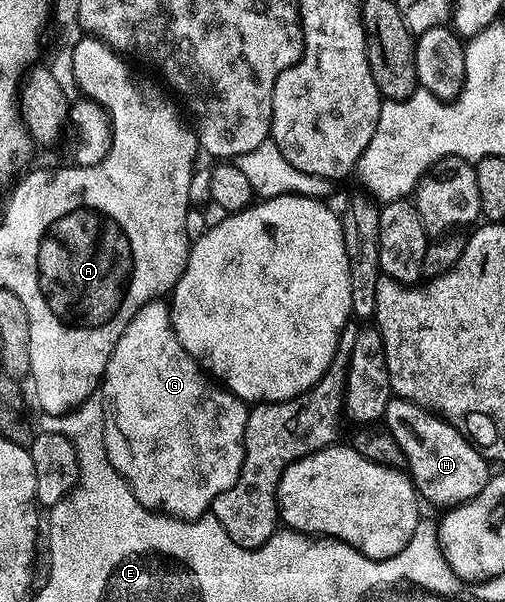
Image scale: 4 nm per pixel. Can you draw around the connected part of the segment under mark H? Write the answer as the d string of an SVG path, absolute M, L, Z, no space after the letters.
M393 397L388 402L382 422L387 423L385 431L390 442L396 443L400 453L407 458L406 470L409 472L411 482L415 484L420 500L427 502L428 499L429 502L443 507L442 509L450 509L459 506L460 503L467 503L473 497L477 497L481 489L485 489L489 478L488 460L484 459L481 452L451 423L446 423L438 415L434 415L432 411L427 411L423 407L418 407L416 403L410 403L408 399L398 397Z

